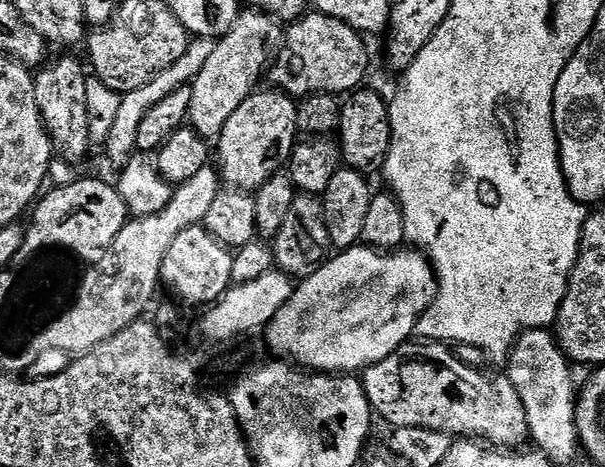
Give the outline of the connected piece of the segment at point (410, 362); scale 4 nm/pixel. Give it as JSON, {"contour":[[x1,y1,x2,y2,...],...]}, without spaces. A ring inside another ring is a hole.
{"contour":[[407,342,388,358,376,362,361,373,362,388,371,409,378,412,394,428,427,428,447,432,451,438,473,438,503,450,518,450,527,443,528,414,524,414,524,402,516,394,509,375,490,377,482,368,465,364,455,349,445,342]]}

